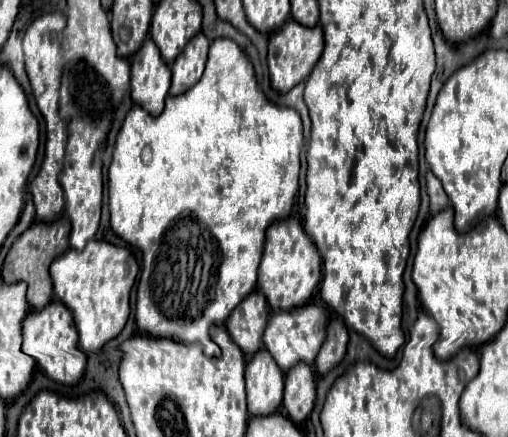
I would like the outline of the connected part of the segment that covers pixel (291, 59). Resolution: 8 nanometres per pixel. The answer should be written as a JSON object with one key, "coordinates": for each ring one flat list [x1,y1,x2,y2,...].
{"coordinates":[[288,19,280,29,270,33,268,37,268,69,272,87,284,93,290,91,294,85,298,85,300,81,304,81,314,69,322,51,324,51,324,35,320,25,306,27,296,23,294,19]]}

